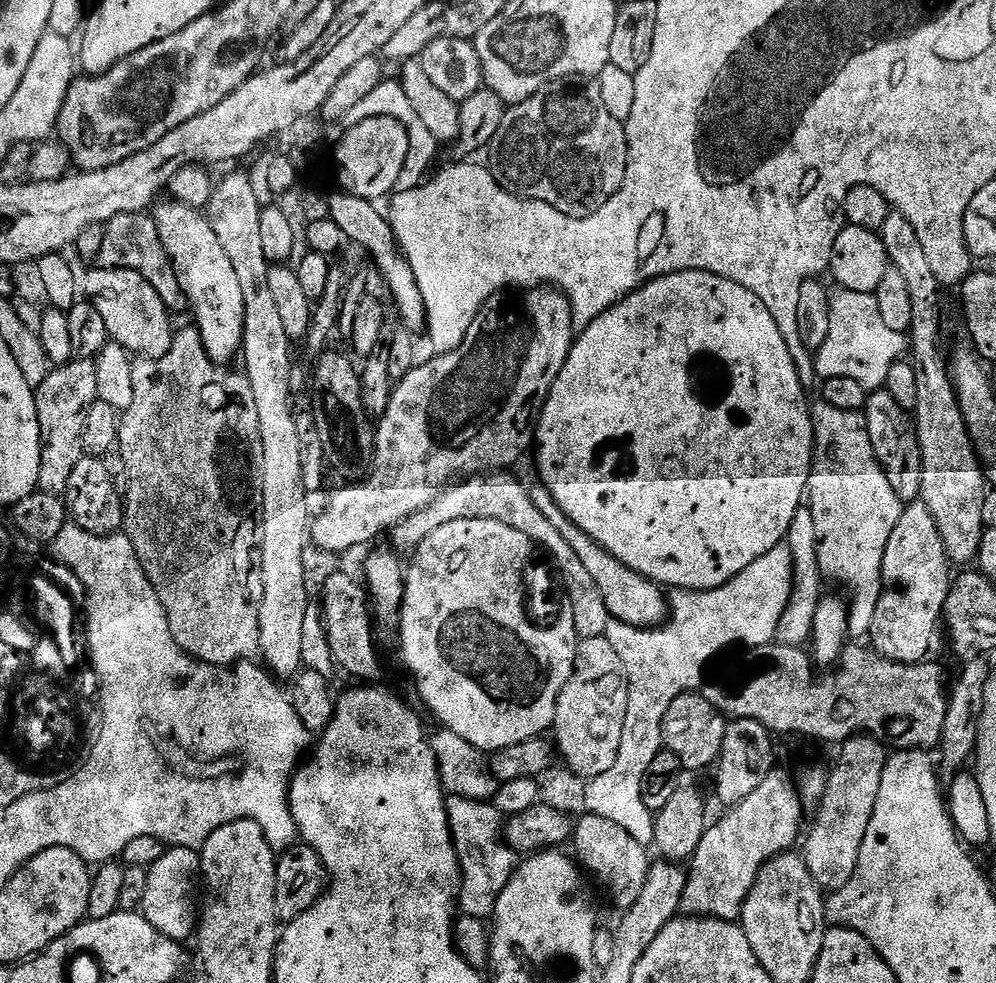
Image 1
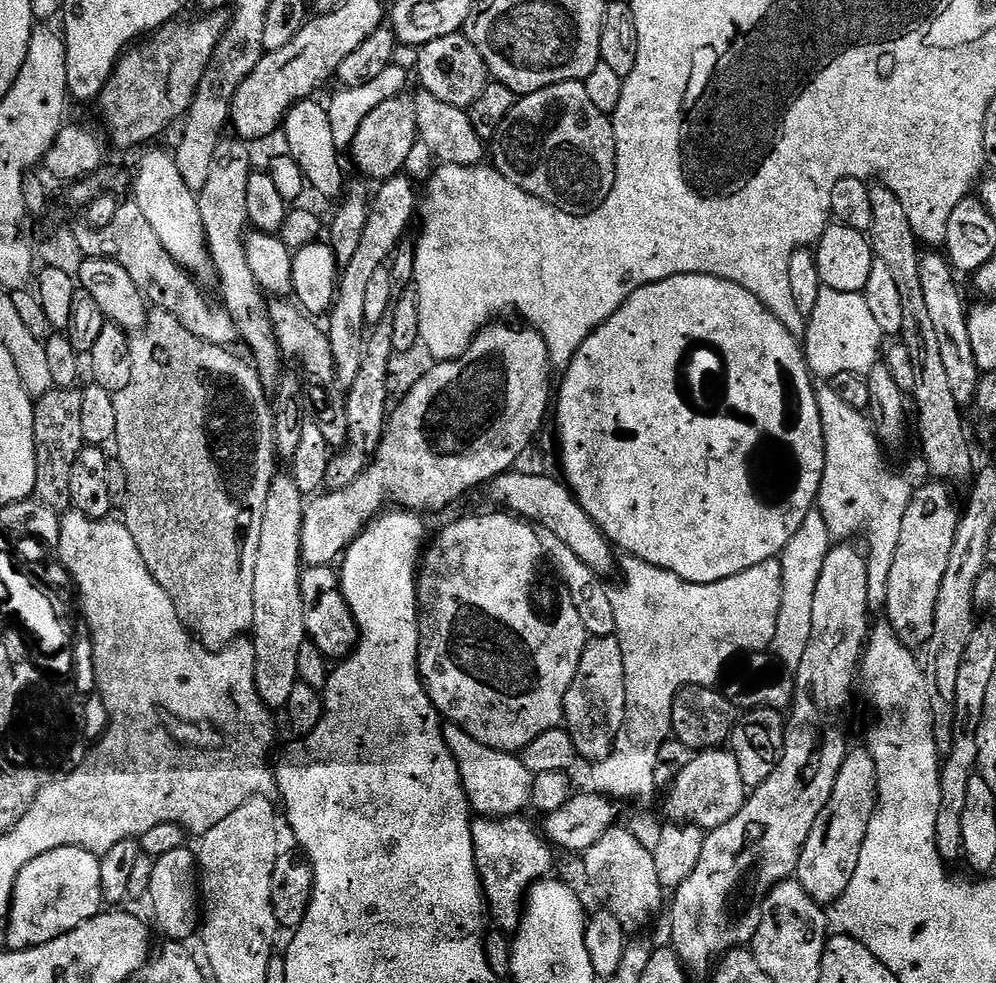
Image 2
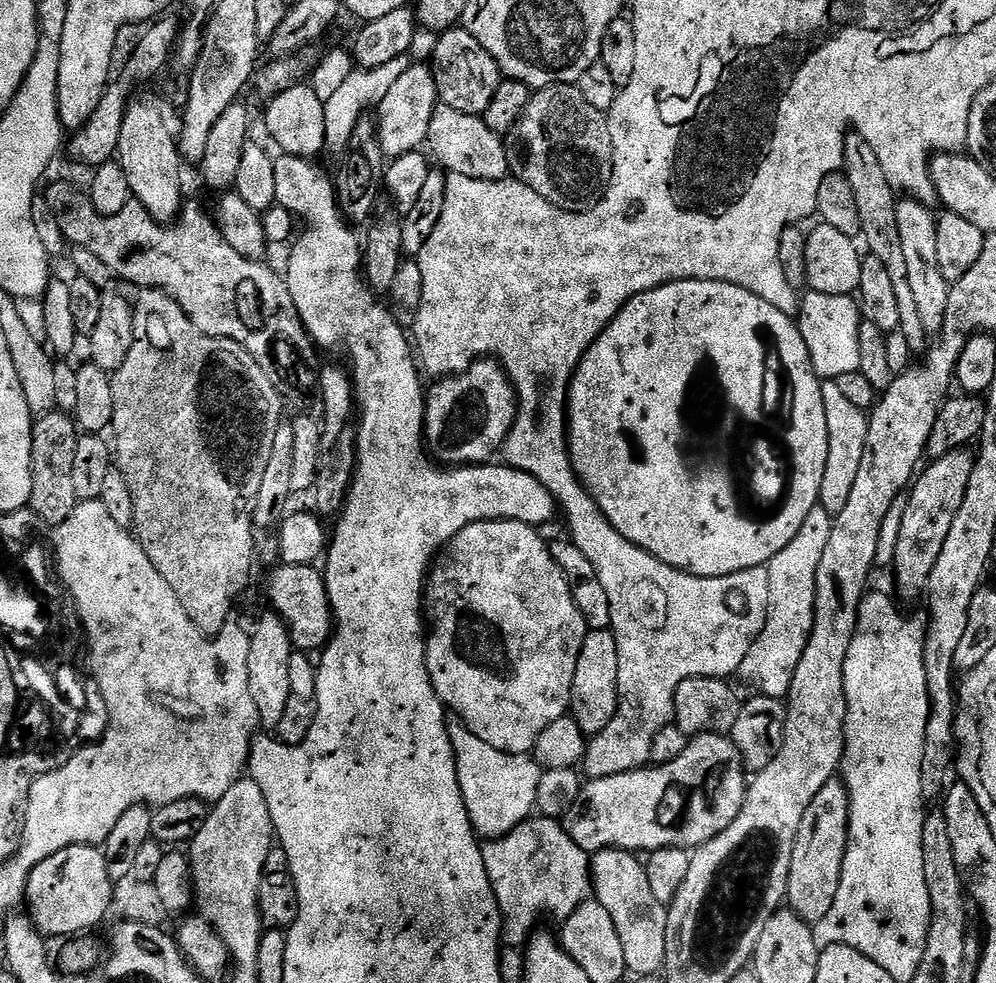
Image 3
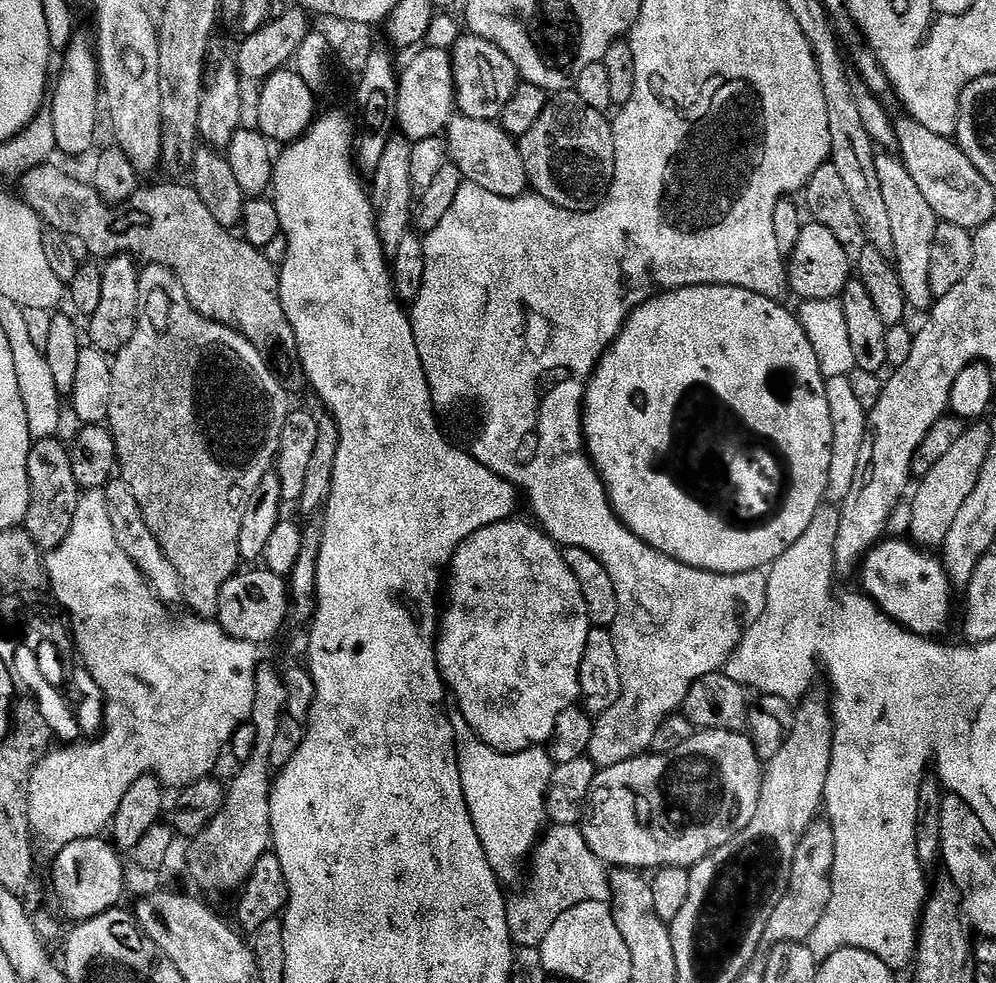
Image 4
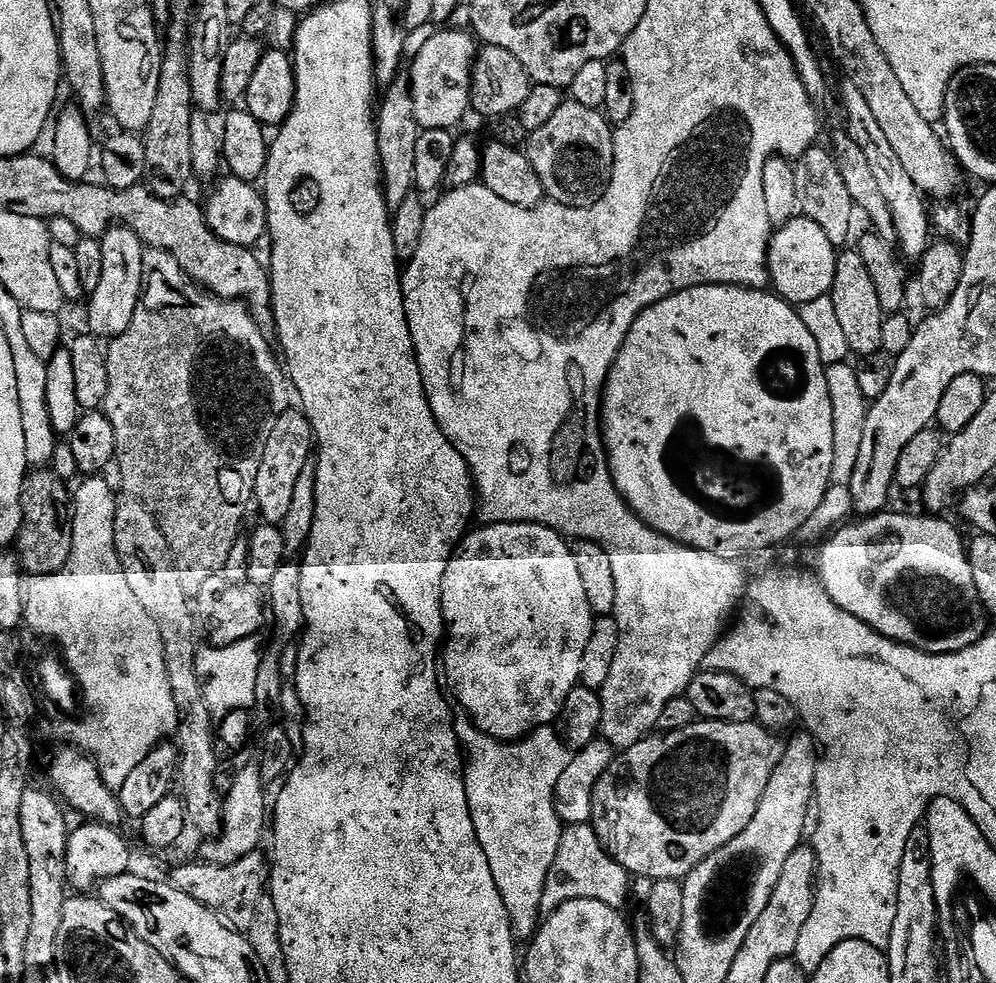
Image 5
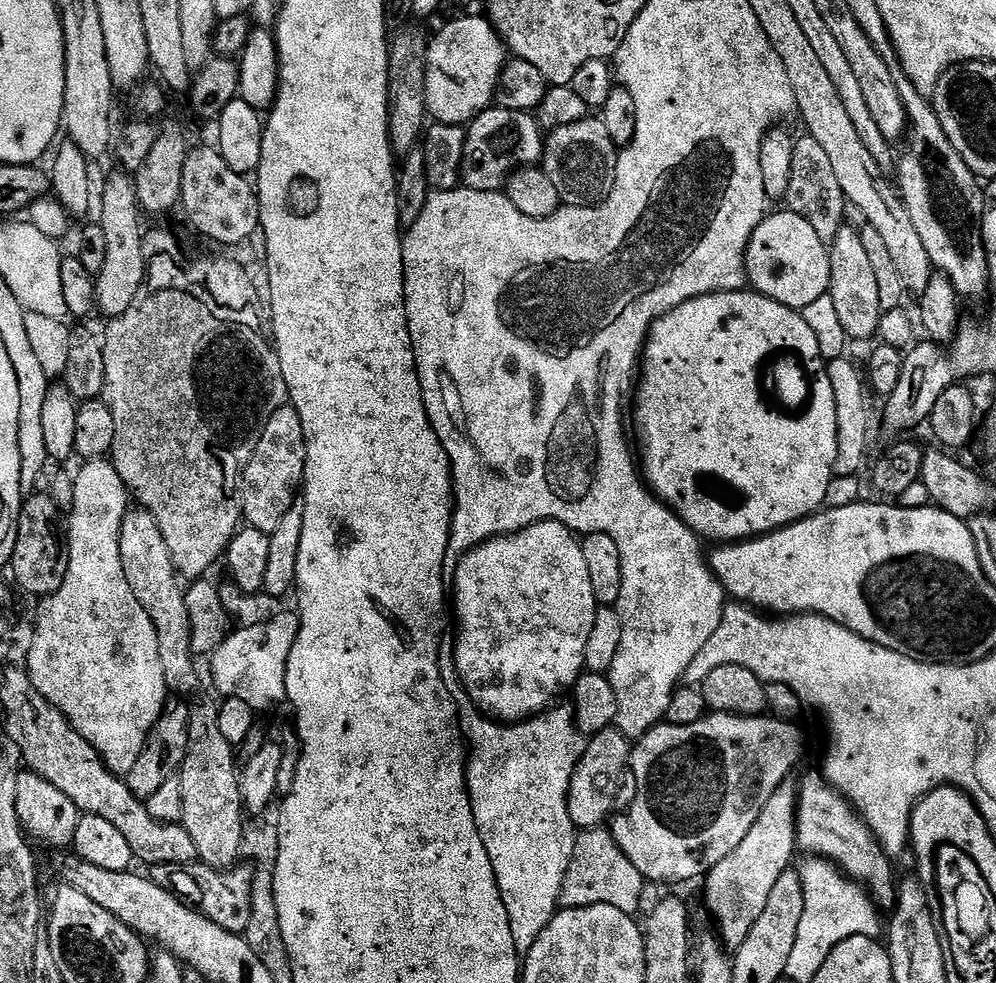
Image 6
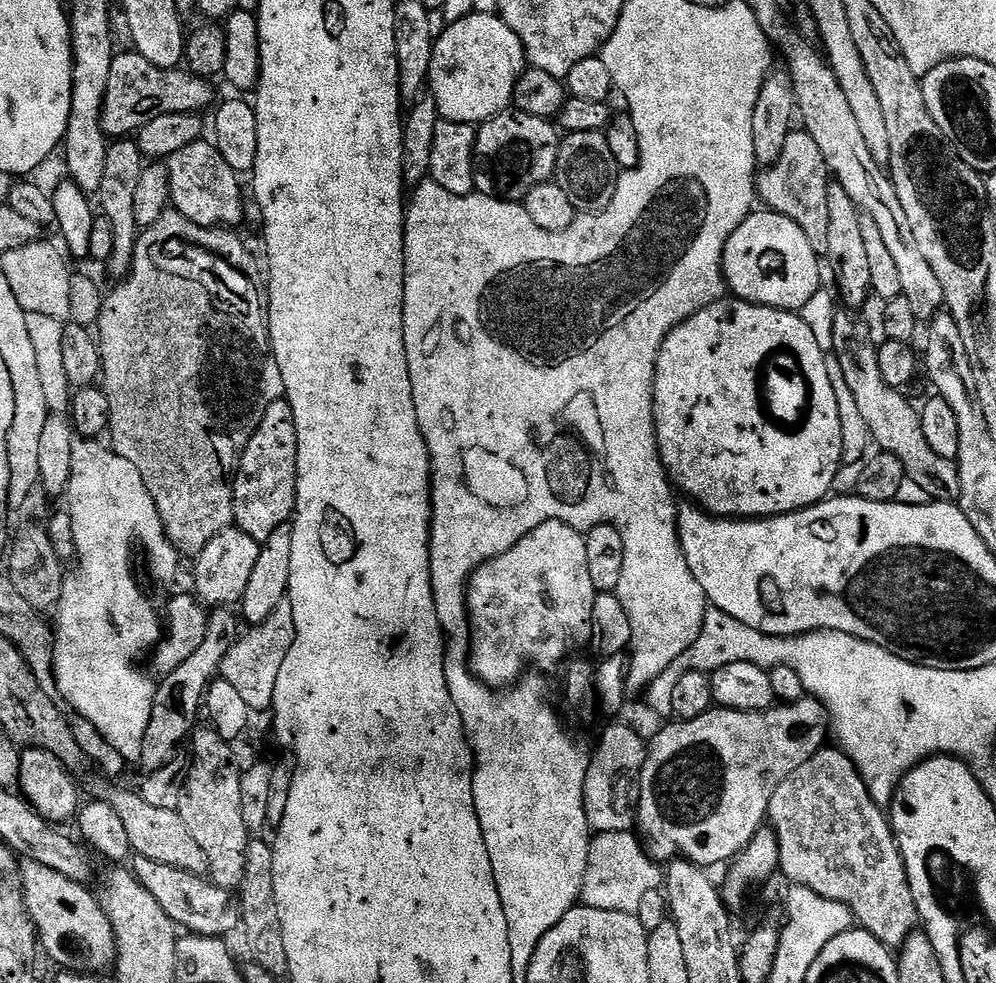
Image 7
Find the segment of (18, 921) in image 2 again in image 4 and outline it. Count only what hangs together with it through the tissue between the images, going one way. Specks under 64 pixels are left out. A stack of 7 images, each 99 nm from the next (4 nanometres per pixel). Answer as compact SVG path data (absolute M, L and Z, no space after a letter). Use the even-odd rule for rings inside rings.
M93 838L70 842L61 852L55 853L52 864L52 888L60 899L59 911L72 922L89 920L109 912L126 896L124 863L121 853L107 839Z

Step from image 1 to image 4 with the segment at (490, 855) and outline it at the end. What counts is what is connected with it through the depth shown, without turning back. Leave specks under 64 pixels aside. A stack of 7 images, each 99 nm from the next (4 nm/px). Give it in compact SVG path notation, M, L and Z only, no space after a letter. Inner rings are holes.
M552 824L549 832L539 837L532 849L528 889L508 900L508 925L510 938L517 949L539 949L541 942L550 934L550 926L574 906L582 902L609 903L612 898L609 869L586 846L586 838L575 824Z

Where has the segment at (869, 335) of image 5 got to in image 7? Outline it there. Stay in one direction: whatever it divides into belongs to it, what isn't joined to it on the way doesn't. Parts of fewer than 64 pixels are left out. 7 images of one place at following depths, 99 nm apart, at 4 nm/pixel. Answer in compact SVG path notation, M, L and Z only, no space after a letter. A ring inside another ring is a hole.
M835 182L828 185L826 211L830 214L830 223L826 225L826 264L832 267L832 276L836 279L835 291L838 300L845 309L857 310L869 299L873 299L872 282L870 280L870 265L864 240L862 239L862 222L860 207L842 190L842 186Z

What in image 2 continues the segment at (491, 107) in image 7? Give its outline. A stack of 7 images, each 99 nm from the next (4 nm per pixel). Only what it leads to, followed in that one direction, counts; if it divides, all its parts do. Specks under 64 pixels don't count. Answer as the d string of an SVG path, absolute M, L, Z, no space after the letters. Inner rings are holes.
M401 94L370 111L368 117L358 127L356 136L352 138L350 154L353 162L360 167L361 177L369 181L383 182L404 172L406 158L417 141L415 99L411 95Z

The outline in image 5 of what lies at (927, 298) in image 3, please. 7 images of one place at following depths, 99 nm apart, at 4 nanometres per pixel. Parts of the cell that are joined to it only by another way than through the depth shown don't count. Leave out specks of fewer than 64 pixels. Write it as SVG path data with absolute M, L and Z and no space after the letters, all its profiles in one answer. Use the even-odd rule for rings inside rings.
M845 79L840 88L840 96L844 102L844 112L848 118L846 131L854 146L862 150L867 164L878 181L878 187L882 189L882 198L886 198L886 206L890 206L890 214L894 218L895 241L898 243L898 252L905 261L918 262L926 254L929 244L934 239L934 225L930 215L929 201L923 192L914 186L910 179L910 173L902 166L898 154L890 146L886 134L880 129L875 115L870 111L870 105L866 103L865 96L854 86L854 82Z

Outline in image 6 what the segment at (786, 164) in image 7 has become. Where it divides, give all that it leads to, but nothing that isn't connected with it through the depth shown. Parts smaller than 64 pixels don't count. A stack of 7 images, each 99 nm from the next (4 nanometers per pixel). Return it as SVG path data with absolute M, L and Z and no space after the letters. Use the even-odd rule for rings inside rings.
M804 134L796 140L794 146L794 166L790 166L790 186L786 197L787 211L798 214L814 226L818 238L831 246L838 230L845 227L844 208L846 201L842 194L842 186L838 186L838 178L834 175L834 169L830 163L830 157L826 155L824 147L814 137Z

